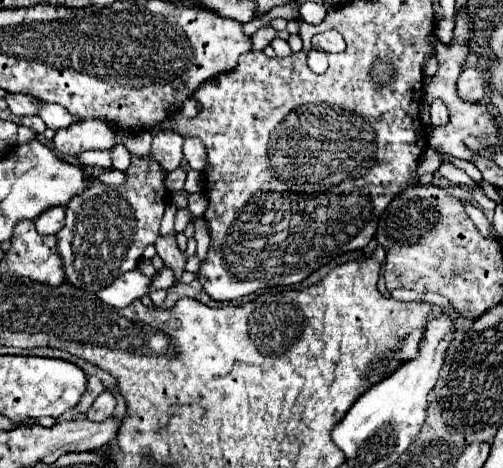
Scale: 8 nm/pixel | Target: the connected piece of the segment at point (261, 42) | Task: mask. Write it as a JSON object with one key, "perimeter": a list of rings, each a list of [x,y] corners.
{"perimeter":[[[266,25],[266,27],[260,27],[254,35],[252,35],[252,43],[254,43],[254,49],[264,49],[272,39],[276,37],[276,31],[272,25]]]}

